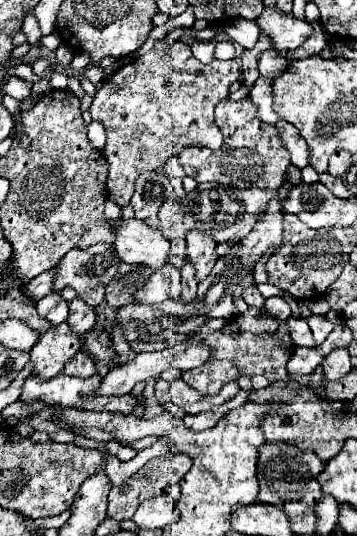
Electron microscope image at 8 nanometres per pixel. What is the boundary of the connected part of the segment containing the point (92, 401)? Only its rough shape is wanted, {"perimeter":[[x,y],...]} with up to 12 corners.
{"perimeter":[[101,377],[25,379],[21,399],[131,413],[133,395],[95,397]]}

